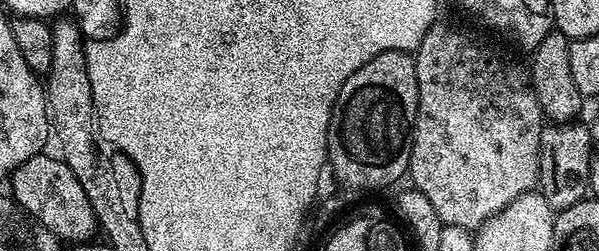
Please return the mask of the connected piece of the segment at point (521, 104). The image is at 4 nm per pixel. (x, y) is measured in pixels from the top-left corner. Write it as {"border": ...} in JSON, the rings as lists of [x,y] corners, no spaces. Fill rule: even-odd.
{"border":[[[440,26],[430,28],[421,45],[415,50],[415,63],[417,65],[417,119],[413,125],[413,149],[409,155],[408,179],[413,179],[412,187],[422,192],[427,202],[431,202],[431,206],[435,206],[435,214],[439,214],[442,225],[450,224],[476,230],[485,221],[490,220],[496,212],[503,211],[508,204],[515,202],[515,198],[537,188],[537,171],[539,170],[537,151],[541,145],[543,127],[537,95],[524,67],[516,68],[513,64],[504,64],[497,56],[488,56],[483,49],[476,48],[471,41],[464,40],[459,33],[452,32],[449,28],[440,28]]]}

